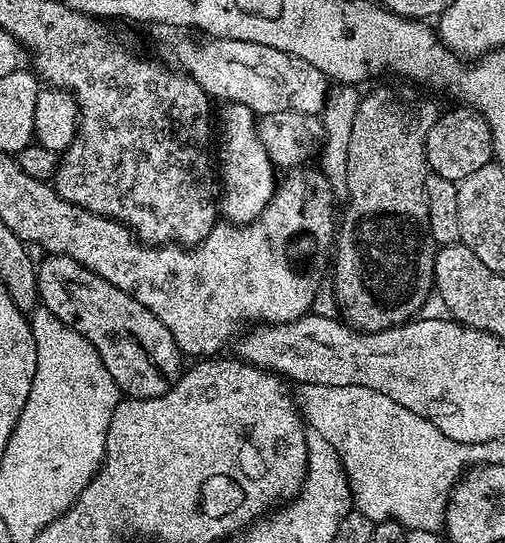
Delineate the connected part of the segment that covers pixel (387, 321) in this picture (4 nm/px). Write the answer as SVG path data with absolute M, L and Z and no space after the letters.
M402 85L406 86L378 86L371 94L361 95L348 149L346 211L340 214L336 251L332 256L334 294L346 325L364 334L411 321L425 307L434 290L436 243L428 224L426 137L432 124L436 124L440 107L425 98L417 85Z

